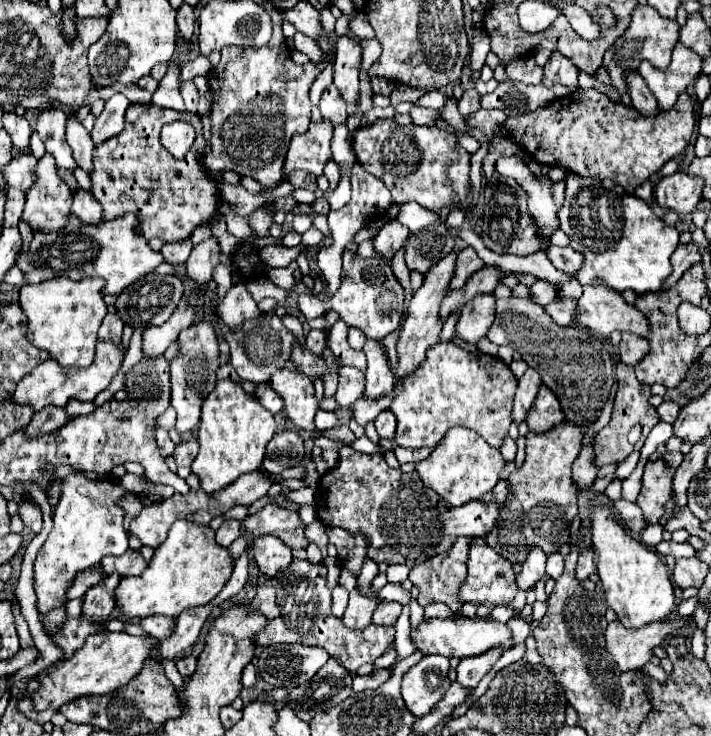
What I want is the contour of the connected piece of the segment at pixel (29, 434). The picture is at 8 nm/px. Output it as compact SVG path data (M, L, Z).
M58 406L42 408L34 414L32 422L24 428L24 434L26 434L26 438L36 438L36 434L50 434L66 422L68 422L68 418L62 408L58 408Z

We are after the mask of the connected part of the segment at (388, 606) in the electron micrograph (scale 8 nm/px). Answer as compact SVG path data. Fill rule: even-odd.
M382 600L382 602L378 602L378 606L374 610L372 622L374 624L382 624L382 626L394 626L398 616L400 616L400 612L402 612L402 606L398 602Z

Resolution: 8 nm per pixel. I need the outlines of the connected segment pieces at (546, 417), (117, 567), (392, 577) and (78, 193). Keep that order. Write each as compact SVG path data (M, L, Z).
M540 386L538 396L534 398L534 404L530 406L530 412L526 416L526 424L530 426L532 432L546 432L562 420L564 414L558 398L548 386Z
M126 550L122 556L106 556L100 564L106 574L118 572L120 576L138 576L148 566L138 550Z
M396 564L396 566L388 566L386 570L386 576L388 576L388 582L394 582L394 584L400 584L408 578L408 572L410 568L404 566L404 564Z
M82 188L74 190L72 214L78 216L86 224L100 224L102 222L102 206L98 206L98 202L94 202L94 198Z

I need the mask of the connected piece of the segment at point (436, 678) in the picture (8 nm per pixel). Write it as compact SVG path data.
M424 656L402 678L402 698L418 718L428 714L450 688L448 658Z

